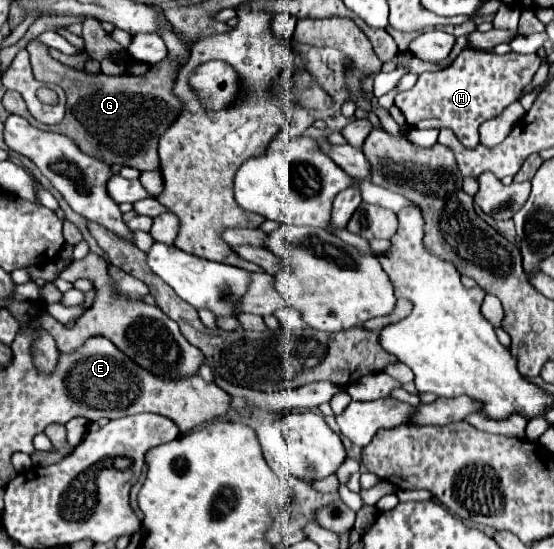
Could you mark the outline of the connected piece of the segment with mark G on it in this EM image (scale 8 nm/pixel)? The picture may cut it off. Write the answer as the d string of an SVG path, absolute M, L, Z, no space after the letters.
M32 40L26 50L30 52L34 76L40 82L54 82L54 84L62 86L62 90L66 92L64 120L58 122L56 126L36 122L36 128L48 130L48 132L60 132L60 134L72 138L80 146L80 150L86 150L86 154L92 154L104 162L110 162L112 166L134 166L138 170L158 170L160 168L158 140L168 130L168 126L176 120L176 116L182 108L180 100L176 96L172 96L172 86L174 86L176 74L182 68L176 60L172 60L168 56L156 70L148 70L146 74L140 74L140 76L106 76L106 74L90 76L90 74L84 74L82 70L68 70L64 64L56 62L48 54L48 48L44 44L40 44L36 40Z

